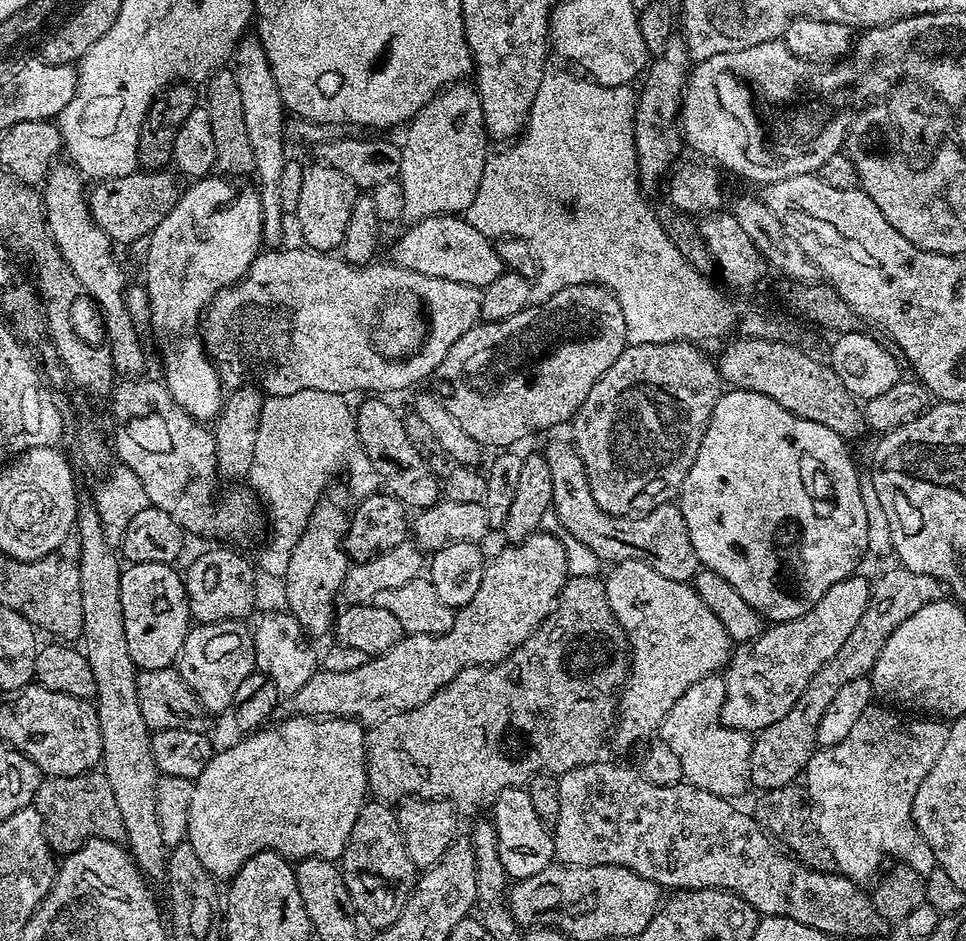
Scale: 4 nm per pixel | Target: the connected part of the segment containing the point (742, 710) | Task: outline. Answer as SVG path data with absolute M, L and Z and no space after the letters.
M844 582L829 583L823 589L825 592L813 604L811 601L798 618L769 623L763 634L756 636L753 640L741 643L737 647L740 649L737 652L735 649L731 653L730 659L722 672L724 684L722 683L720 720L725 726L736 728L745 734L752 734L761 728L765 728L771 720L776 719L778 709L781 707L779 704L783 702L784 695L799 682L800 676L811 677L813 673L824 667L824 663L836 651L838 641L841 639L846 621L850 616L848 607L852 604L852 592L846 585L840 583Z

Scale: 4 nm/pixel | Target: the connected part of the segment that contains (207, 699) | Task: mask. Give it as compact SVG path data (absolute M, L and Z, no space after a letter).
M243 619L197 623L189 627L186 642L182 642L182 650L174 665L209 714L227 713L231 709L239 684L254 671L255 666L252 630Z

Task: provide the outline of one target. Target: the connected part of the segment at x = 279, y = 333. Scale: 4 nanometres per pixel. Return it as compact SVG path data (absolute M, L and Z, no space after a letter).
M299 246L300 248L277 247L275 250L261 251L252 259L252 264L244 271L235 283L218 290L209 300L208 307L202 313L198 330L204 334L204 351L208 353L208 359L216 365L216 370L221 381L229 389L241 387L242 382L249 376L251 383L259 388L261 393L268 396L285 396L298 390L313 388L323 392L364 392L360 394L388 394L384 392L396 392L399 388L408 388L424 372L424 360L420 357L420 351L428 344L431 336L455 337L461 331L465 323L464 311L468 308L468 296L470 289L462 282L450 282L447 278L432 278L430 274L418 274L418 270L406 270L399 268L397 264L385 262L373 262L370 264L354 265L345 261L332 252L319 252L316 248Z

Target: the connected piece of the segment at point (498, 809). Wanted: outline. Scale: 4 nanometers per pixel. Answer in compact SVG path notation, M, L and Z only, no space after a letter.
M524 786L507 788L491 801L490 819L496 828L498 858L502 860L504 873L513 881L525 880L538 870L546 870L553 863L552 833L549 825L534 811L533 803Z

